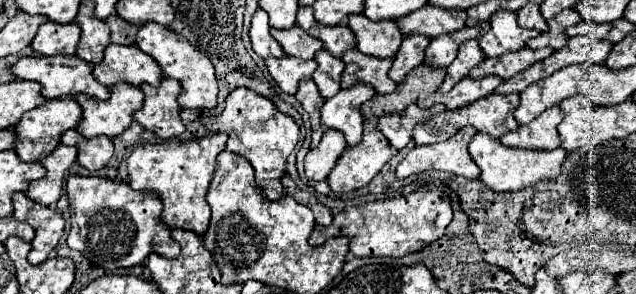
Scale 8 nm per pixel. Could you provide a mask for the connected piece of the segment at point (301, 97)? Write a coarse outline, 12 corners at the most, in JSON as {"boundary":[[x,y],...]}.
{"boundary":[[311,78],[299,84],[295,98],[311,118],[315,148],[325,132],[321,124],[323,98]]}

